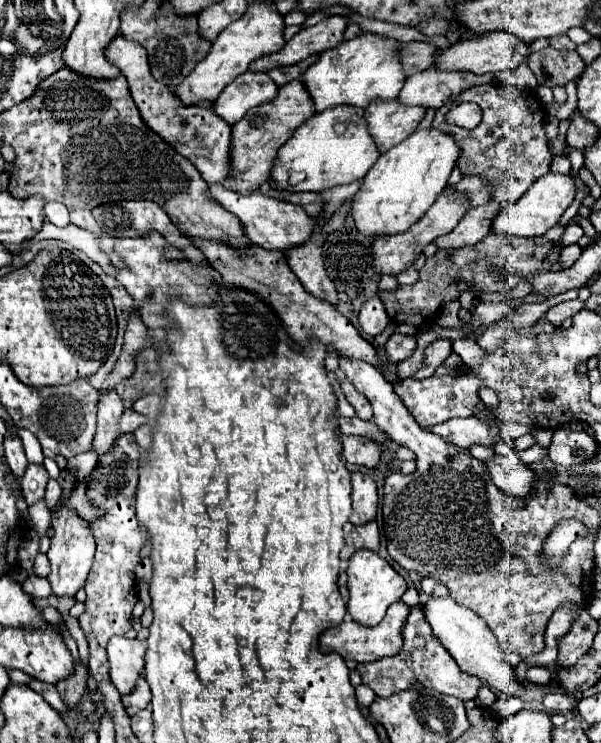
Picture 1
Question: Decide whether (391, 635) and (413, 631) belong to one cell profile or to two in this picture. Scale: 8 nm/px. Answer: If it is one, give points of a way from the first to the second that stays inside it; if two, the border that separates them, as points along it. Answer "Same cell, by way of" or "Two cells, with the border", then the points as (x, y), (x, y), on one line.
Two cells, with the border (357, 665), (377, 662), (384, 658), (397, 656), (400, 653), (403, 646), (402, 630), (408, 619), (410, 608)

